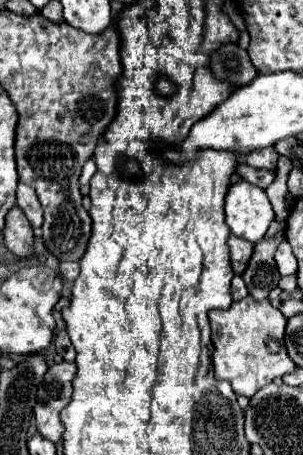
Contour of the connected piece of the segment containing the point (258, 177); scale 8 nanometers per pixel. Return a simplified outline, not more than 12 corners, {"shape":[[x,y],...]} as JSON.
{"shape":[[245,163],[237,167],[243,179],[257,187],[267,187],[275,171],[255,169]]}

